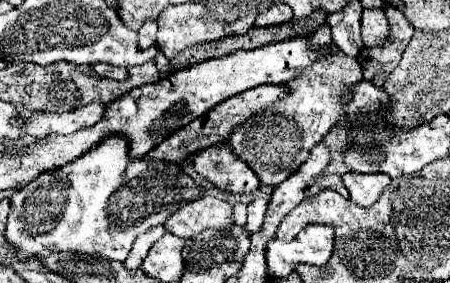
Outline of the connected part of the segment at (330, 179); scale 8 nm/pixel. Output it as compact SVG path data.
M321 174L311 186L309 186L309 190L307 190L307 194L315 194L315 192L321 192L321 190L327 190L327 188L331 188L331 190L335 190L335 192L339 192L341 196L349 196L349 192L347 192L347 188L343 186L343 180L341 180L341 176L337 176L337 174Z

